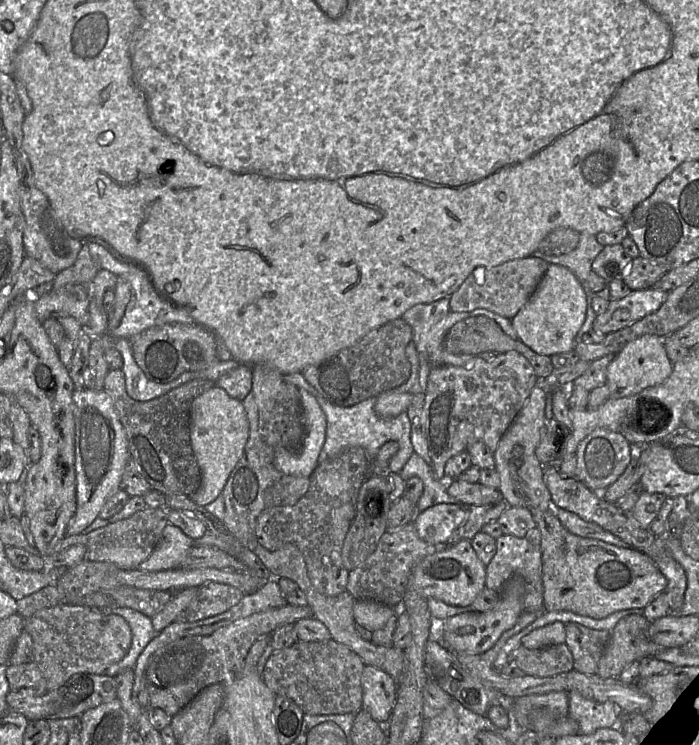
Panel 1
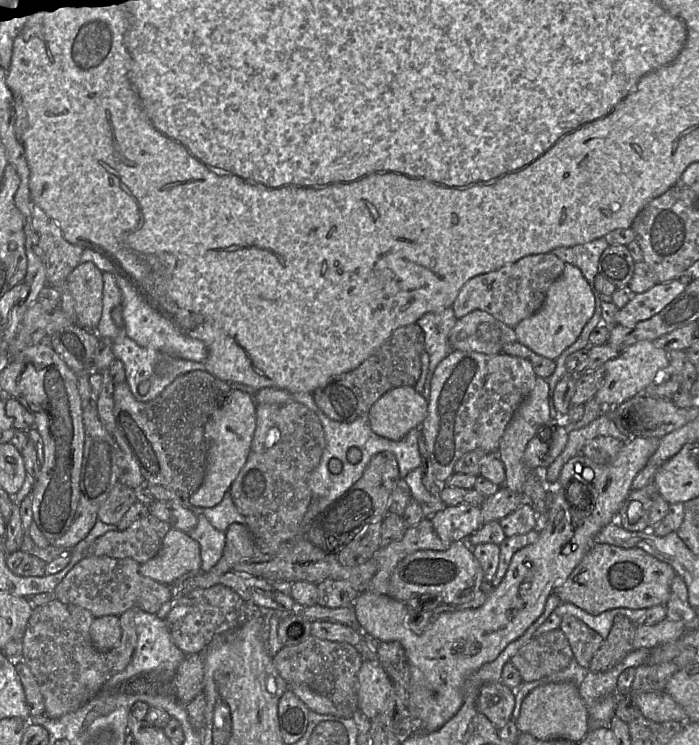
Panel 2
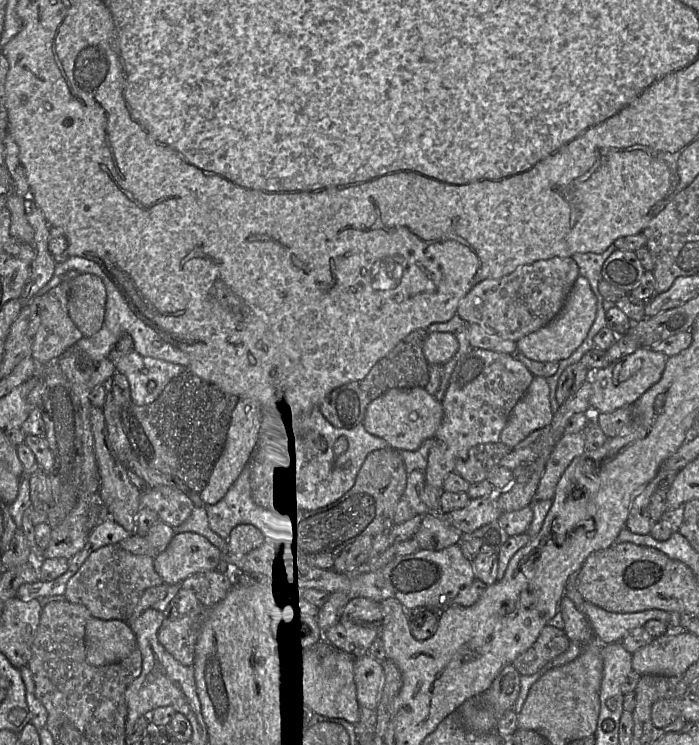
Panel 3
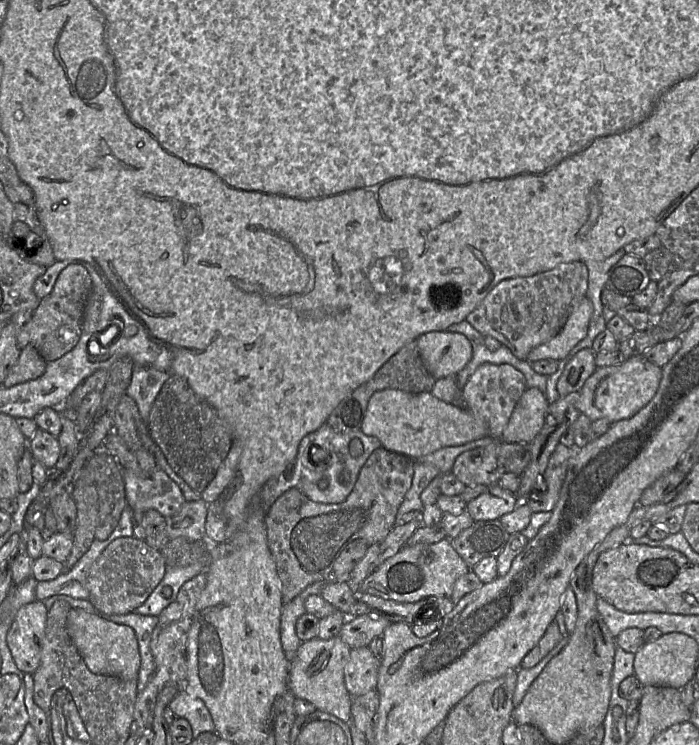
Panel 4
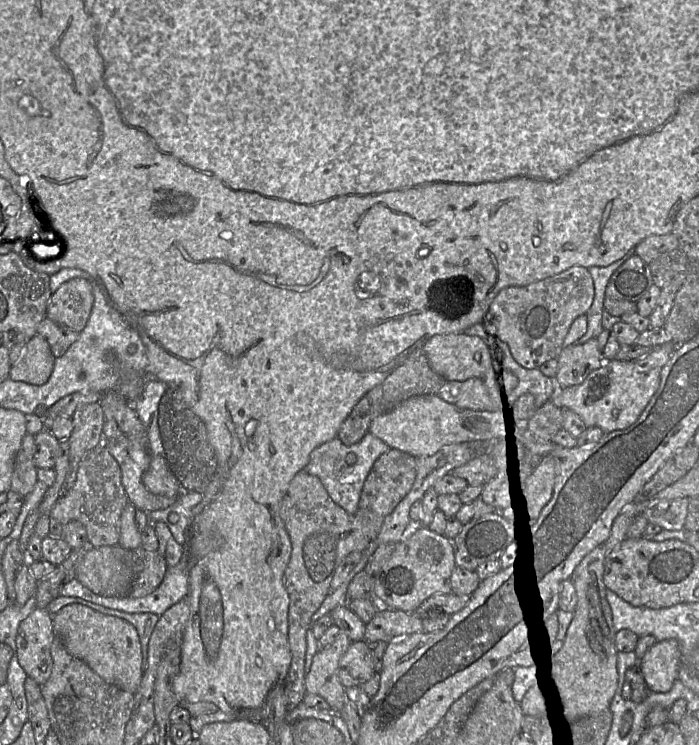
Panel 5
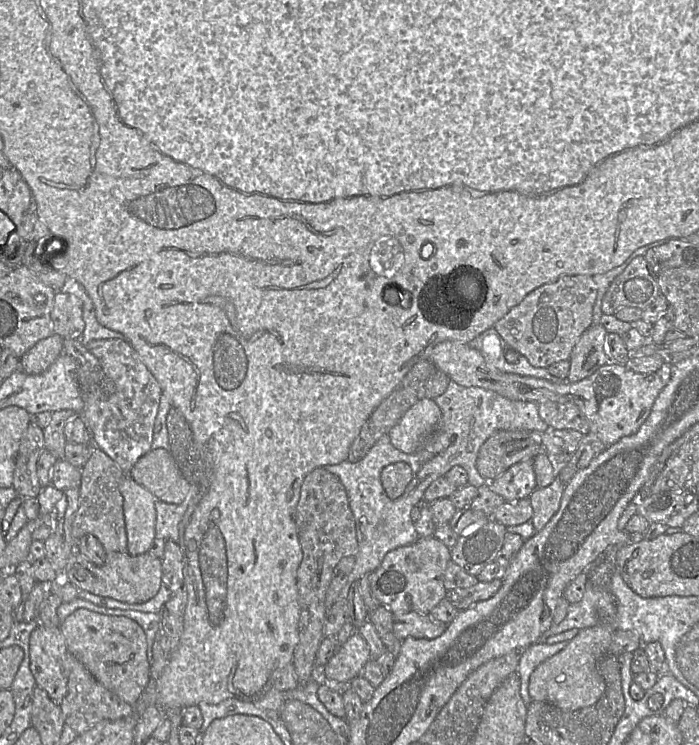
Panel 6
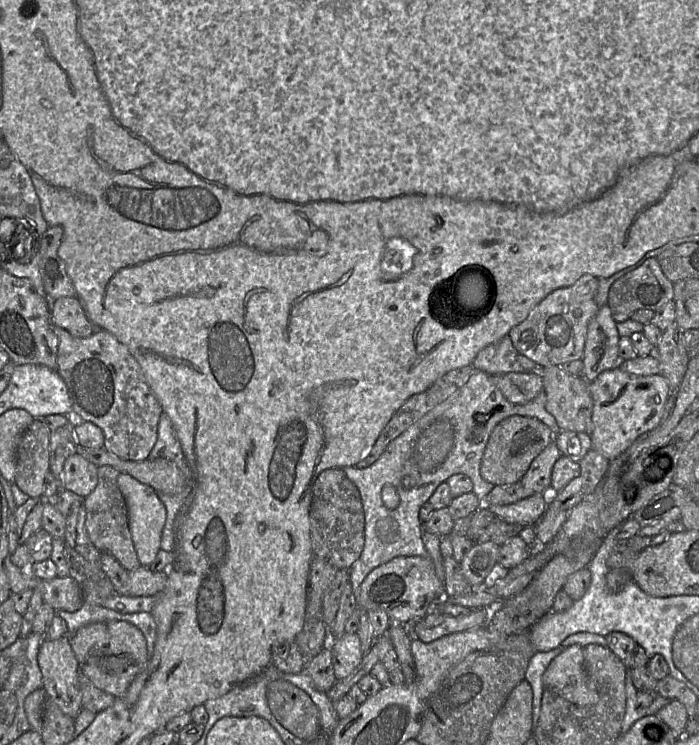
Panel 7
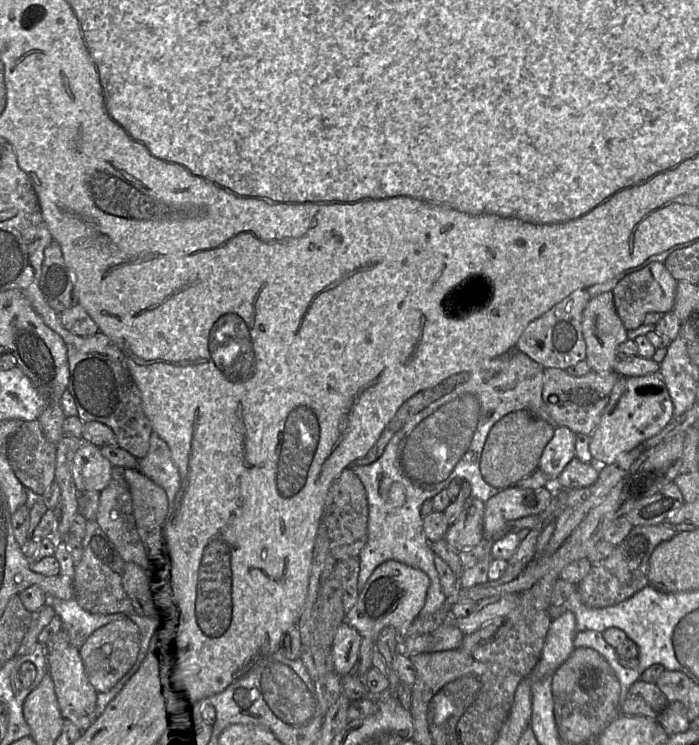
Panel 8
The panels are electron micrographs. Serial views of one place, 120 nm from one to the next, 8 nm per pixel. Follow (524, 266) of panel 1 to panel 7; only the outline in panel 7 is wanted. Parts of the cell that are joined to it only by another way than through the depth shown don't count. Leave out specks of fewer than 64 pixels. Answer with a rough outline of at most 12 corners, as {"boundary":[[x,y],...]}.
{"boundary":[[595,276],[548,294],[509,331],[539,367],[582,359]]}

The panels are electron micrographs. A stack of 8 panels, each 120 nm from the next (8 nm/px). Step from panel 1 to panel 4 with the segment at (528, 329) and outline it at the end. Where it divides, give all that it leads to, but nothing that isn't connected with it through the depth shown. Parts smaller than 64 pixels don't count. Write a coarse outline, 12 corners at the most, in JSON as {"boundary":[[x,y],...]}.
{"boundary":[[583,298],[562,330],[530,351],[529,363],[564,359],[586,337],[592,302]]}

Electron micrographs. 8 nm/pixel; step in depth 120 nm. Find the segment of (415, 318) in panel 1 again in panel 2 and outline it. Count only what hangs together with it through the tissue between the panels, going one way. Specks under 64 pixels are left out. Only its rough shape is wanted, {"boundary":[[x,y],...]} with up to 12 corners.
{"boundary":[[452,308],[417,320],[425,335],[429,368],[422,395],[428,401],[438,364],[454,350]]}

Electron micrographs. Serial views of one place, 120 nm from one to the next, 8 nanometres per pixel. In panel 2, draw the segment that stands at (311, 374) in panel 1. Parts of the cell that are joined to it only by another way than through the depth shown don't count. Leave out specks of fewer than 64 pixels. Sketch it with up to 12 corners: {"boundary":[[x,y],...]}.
{"boundary":[[401,326],[356,369],[313,392],[350,423],[421,375],[424,331]]}

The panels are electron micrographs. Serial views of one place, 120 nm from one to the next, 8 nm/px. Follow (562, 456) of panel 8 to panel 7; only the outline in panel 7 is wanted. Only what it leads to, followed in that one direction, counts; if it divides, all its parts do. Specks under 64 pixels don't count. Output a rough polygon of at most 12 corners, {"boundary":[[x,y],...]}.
{"boundary":[[552,441],[531,463],[520,483],[549,494],[552,471],[562,456]]}

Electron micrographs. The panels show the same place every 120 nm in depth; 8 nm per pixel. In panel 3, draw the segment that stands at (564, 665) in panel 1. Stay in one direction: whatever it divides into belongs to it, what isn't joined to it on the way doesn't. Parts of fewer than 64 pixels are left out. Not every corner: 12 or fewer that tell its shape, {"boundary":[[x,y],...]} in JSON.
{"boundary":[[546,625],[511,665],[533,675],[564,653],[570,640]]}

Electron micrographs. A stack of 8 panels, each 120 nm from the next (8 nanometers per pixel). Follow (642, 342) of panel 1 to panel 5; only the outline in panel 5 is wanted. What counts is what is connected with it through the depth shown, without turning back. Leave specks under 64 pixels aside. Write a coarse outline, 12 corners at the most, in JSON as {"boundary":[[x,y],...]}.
{"boundary":[[607,360],[551,401],[607,434],[634,424],[661,368]]}

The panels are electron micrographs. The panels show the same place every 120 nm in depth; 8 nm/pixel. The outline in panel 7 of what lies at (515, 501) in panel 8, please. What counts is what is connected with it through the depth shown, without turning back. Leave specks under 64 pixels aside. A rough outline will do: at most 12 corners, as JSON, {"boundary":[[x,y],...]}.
{"boundary":[[549,494],[487,506],[501,520],[522,527],[543,517]]}

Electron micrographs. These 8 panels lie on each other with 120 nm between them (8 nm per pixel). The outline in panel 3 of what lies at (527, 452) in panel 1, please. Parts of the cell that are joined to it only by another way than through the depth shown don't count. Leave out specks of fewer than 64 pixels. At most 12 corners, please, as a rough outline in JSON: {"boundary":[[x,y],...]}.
{"boundary":[[535,376],[500,435],[514,447],[551,425],[547,379]]}

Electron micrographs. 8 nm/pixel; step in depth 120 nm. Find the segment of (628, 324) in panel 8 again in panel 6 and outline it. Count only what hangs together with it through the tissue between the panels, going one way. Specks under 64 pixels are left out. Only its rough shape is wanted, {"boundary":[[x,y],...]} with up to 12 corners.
{"boundary":[[637,256],[611,282],[601,310],[644,310],[660,294],[657,275]]}

